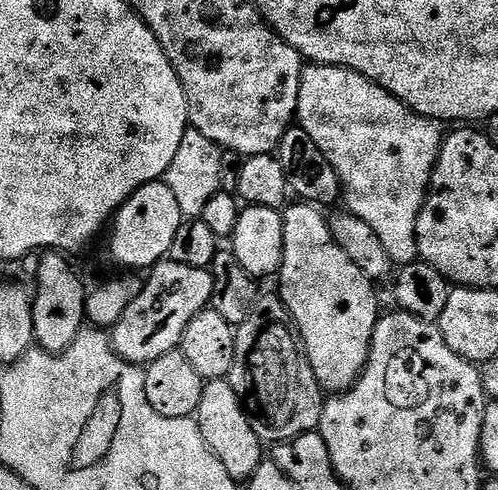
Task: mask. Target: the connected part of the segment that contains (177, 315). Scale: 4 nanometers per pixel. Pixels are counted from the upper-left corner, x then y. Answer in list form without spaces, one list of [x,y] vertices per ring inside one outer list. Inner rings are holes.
[[[169,259],[159,261],[148,275],[150,278],[142,281],[142,290],[132,303],[128,303],[128,309],[112,327],[114,352],[143,367],[181,346],[188,323],[192,323],[201,309],[210,305],[214,290],[214,274],[210,269],[188,267]]]

